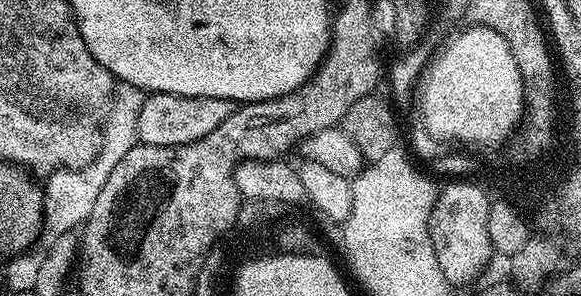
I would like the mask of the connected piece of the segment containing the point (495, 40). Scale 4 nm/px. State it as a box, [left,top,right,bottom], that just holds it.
[425,25,526,145]

